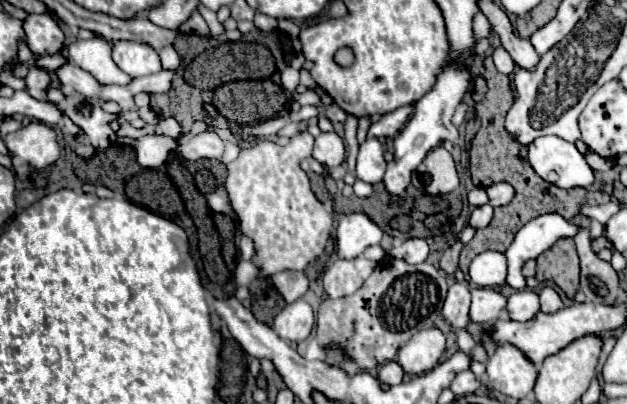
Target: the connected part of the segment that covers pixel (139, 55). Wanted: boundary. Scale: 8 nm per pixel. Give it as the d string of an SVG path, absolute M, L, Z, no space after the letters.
M127 40L115 42L113 60L131 78L155 74L161 70L157 52L151 46L141 44L141 42L127 42Z

